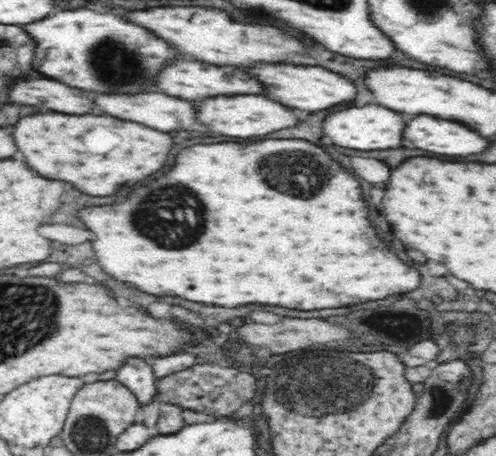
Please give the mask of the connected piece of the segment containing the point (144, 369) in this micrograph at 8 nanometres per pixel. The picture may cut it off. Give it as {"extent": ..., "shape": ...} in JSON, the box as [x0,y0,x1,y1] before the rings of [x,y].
{"extent":[115,356,154,404],"shape":[[[130,356],[130,358],[122,360],[122,364],[116,370],[115,379],[132,389],[140,404],[148,402],[148,399],[154,395],[153,372],[150,370],[150,366],[138,356]]]}

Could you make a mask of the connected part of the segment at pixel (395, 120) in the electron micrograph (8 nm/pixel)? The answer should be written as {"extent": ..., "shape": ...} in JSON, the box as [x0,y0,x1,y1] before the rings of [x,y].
{"extent":[322,104,402,150],"shape":[[[368,104],[368,106],[350,106],[342,110],[328,112],[322,120],[322,134],[328,136],[336,146],[352,148],[352,150],[386,150],[396,148],[400,142],[402,120],[396,112],[388,108]]]}

